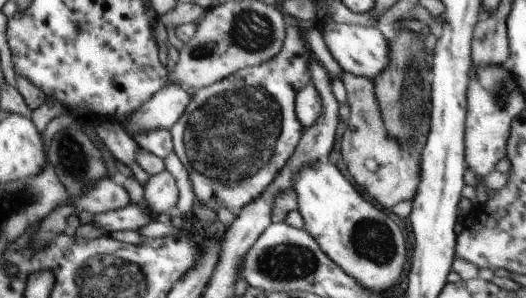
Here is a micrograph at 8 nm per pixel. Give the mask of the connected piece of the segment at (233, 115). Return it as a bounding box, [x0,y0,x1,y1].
[172,17,312,212]

